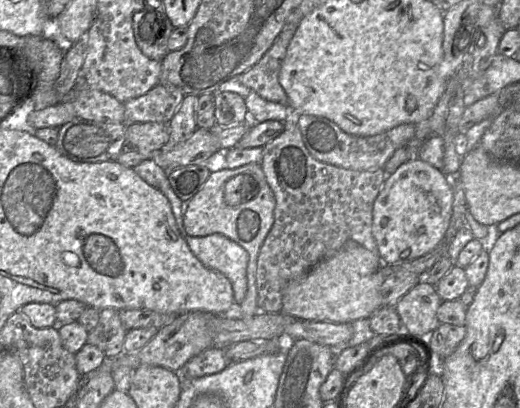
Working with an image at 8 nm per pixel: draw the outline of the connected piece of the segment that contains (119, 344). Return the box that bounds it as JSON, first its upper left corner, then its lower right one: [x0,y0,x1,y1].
[87,309,126,358]

